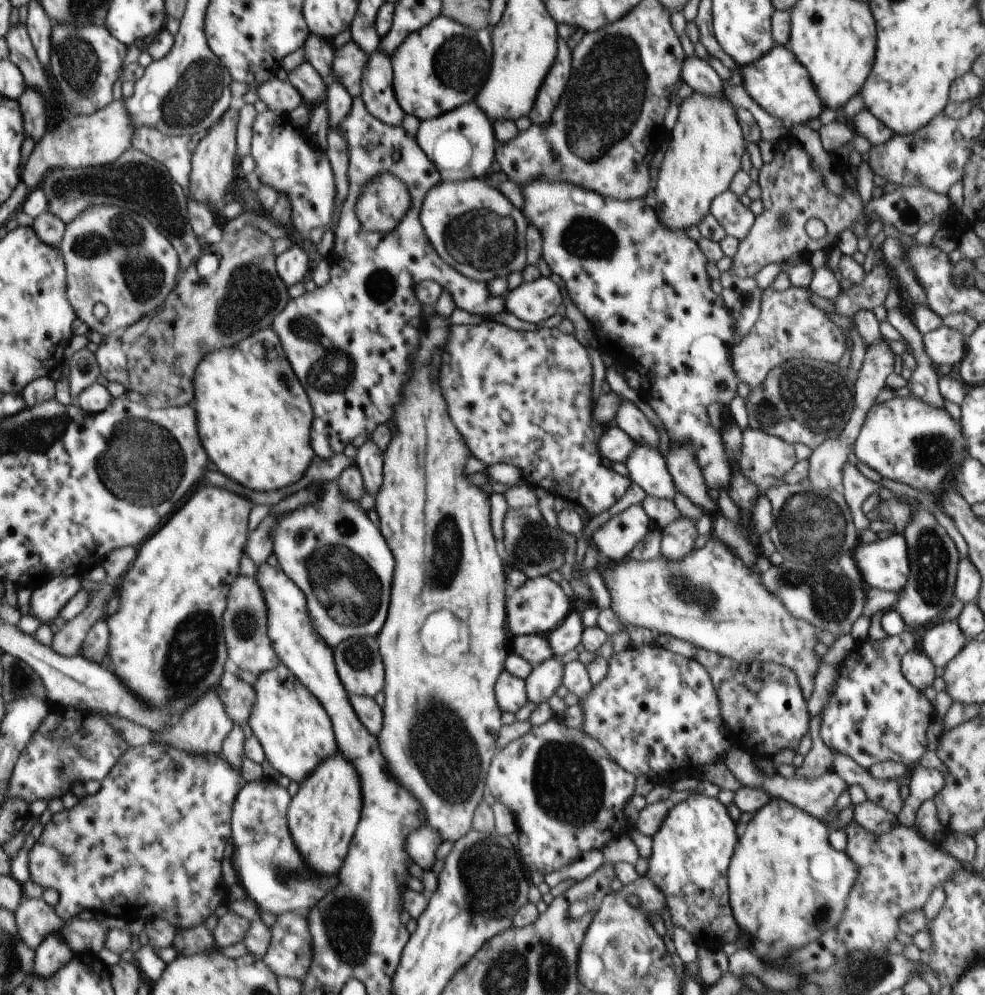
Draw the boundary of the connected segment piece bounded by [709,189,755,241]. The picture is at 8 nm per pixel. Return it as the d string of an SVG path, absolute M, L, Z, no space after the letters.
M730 189L713 198L709 212L724 227L727 235L739 241L750 232L755 221L752 211Z

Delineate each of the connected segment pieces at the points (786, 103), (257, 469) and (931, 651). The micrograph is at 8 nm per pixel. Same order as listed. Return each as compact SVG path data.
M776 44L765 56L740 70L744 78L742 87L766 112L779 118L787 127L819 118L828 109L825 108L823 100L817 96L817 90L807 68L801 65L788 47Z
M272 327L251 334L238 346L205 356L195 370L192 384L197 427L202 430L202 442L206 442L206 450L210 450L210 460L222 474L250 490L260 492L274 492L304 478L310 462L316 456L310 448L313 408L306 390L294 376Z
M956 619L939 620L925 633L922 650L936 668L945 667L968 642Z

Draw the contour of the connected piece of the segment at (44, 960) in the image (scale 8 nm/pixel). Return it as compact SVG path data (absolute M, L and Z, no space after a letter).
M58 932L49 934L35 950L35 965L32 973L48 978L56 974L62 966L68 964L76 956Z

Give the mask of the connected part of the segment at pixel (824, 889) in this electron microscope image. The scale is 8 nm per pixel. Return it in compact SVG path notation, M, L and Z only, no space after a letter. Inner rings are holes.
M772 798L769 803L766 803L759 811L756 811L753 819L740 830L740 837L736 843L727 874L730 906L738 926L741 928L741 932L751 937L752 950L750 951L768 967L770 963L774 963L783 957L788 957L794 950L818 940L822 936L822 933L825 933L827 930L834 930L841 921L847 905L847 898L854 883L857 881L859 868L844 851L836 851L830 845L828 841L829 834L830 830L820 819L814 818L805 810L798 808L788 801L778 800L778 798Z

